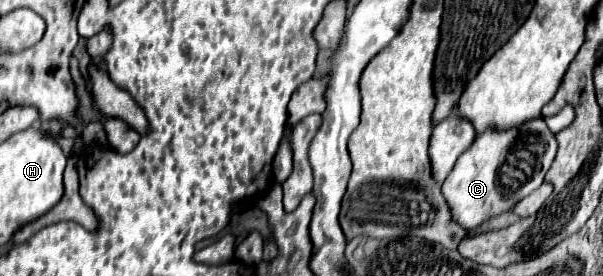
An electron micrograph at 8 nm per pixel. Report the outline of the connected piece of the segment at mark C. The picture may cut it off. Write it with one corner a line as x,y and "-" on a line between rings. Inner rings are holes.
535,118
535,120
529,120
529,122
525,122
523,124
523,128
513,128
513,130
507,130
507,132
497,132
497,130
487,130
485,134
481,134
481,136
477,136
475,138
475,142
473,142
473,146
467,150
467,152
463,152
461,154
461,158
457,160
457,164
455,164
455,168
453,168
453,172
449,174
449,178
443,182
443,188
441,188
441,192
443,192
443,196
445,196
445,200
447,200
447,206
451,208
451,218
455,220
455,224
459,224
461,228
465,228
465,230
473,230
473,228
477,228
479,224
483,224
485,220
489,220
489,218
493,218
493,216
499,216
499,214
503,214
503,212
507,212
517,200
521,200
521,198
525,198
525,196
529,196
533,190
537,190
539,186
541,186
541,182
543,182
543,178
545,178
545,174
547,174
547,170
549,170
549,166
551,166
551,162
553,162
553,158
555,158
555,152
557,152
557,142
555,142
555,134
547,128
547,124
545,124
545,120
543,118
-
513,146
515,146
515,150
527,150
527,168
517,168
517,166
513,166
515,162
511,162
509,164
509,160
507,160
507,156
509,156
509,150
513,150

